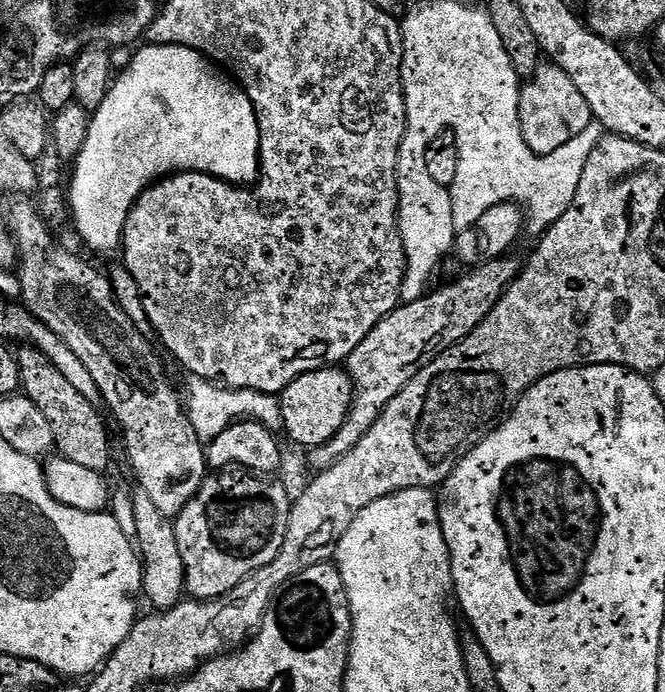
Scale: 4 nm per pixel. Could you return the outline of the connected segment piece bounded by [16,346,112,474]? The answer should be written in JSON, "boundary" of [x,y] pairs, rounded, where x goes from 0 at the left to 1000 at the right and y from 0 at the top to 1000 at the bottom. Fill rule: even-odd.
{"boundary":[[[36,500],[24,509],[24,522],[30,530],[30,553],[35,571],[47,575],[69,598],[69,610],[75,610],[75,621],[81,621],[83,652],[105,668],[117,668],[117,673],[129,673],[129,679],[161,684],[162,669],[168,665],[168,642],[162,637],[162,618],[150,603],[152,591],[146,585],[129,581],[111,556],[101,549],[99,540],[63,512],[63,506]]]}

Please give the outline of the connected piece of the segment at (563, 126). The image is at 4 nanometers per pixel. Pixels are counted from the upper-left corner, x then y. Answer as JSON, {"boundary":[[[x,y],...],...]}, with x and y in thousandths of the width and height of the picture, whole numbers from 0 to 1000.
{"boundary":[[[824,90],[808,101],[782,129],[782,181],[791,205],[811,225],[829,227],[839,211],[851,211],[857,199],[890,185],[893,169],[869,124],[838,92]]]}

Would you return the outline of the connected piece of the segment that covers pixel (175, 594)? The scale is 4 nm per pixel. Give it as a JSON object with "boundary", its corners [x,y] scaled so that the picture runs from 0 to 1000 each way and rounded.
{"boundary":[[[206,710],[198,723],[198,757],[205,762],[202,769],[202,786],[208,793],[217,842],[214,845],[215,866],[223,866],[230,880],[245,882],[260,879],[263,873],[278,866],[277,848],[277,814],[274,799],[268,795],[268,777],[265,776],[263,756],[217,711]]]}

